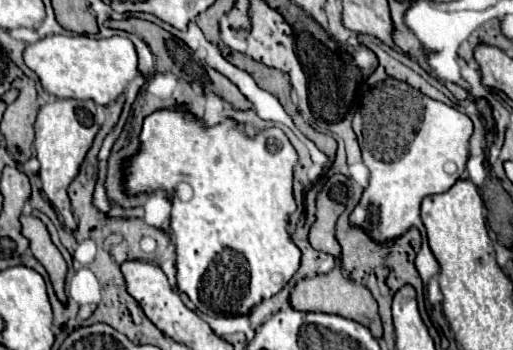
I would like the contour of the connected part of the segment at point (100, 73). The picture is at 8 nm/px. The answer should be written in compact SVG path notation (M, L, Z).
M47 36L25 48L25 64L39 76L41 86L57 98L93 100L99 106L115 102L125 86L139 76L137 50L129 38L89 38L89 36Z

